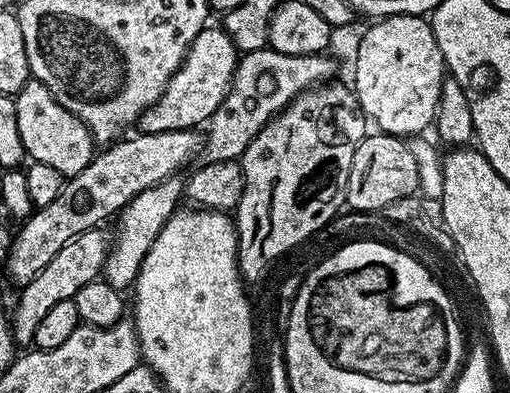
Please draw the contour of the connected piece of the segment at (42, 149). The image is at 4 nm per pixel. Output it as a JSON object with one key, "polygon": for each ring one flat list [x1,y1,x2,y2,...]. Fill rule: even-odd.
{"polygon":[[29,79,25,86,16,94,17,127,21,133,21,142,25,142,28,157,36,164,53,166,53,170,60,172,63,177,70,178,81,174,85,166,97,155,97,145,91,136,91,131,65,106,61,106,49,94,49,86,45,86,37,79]]}

